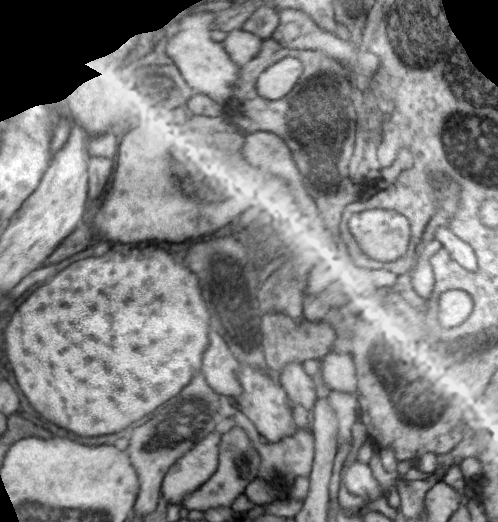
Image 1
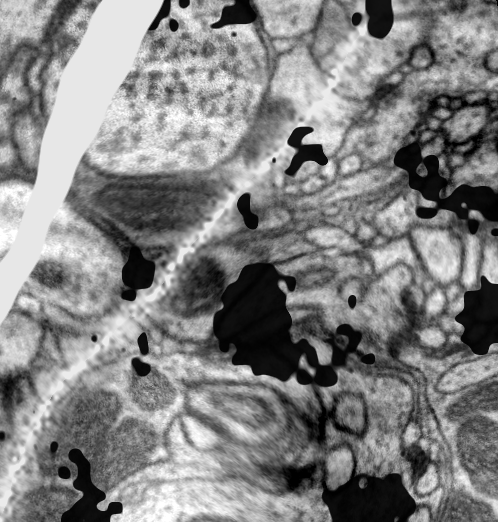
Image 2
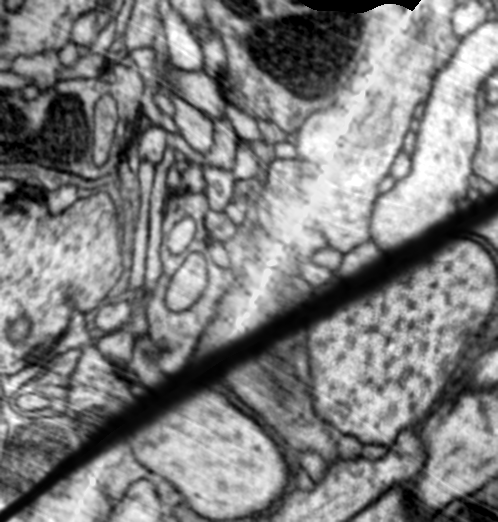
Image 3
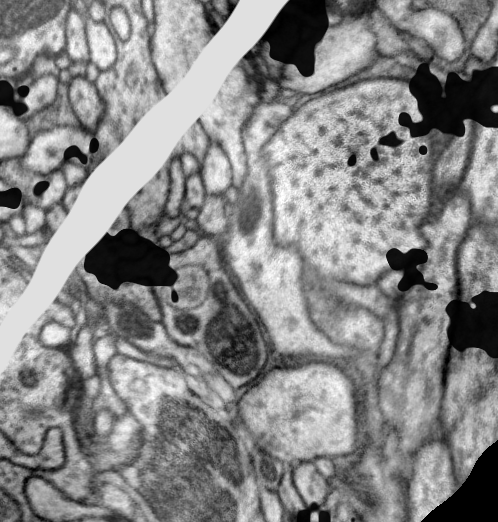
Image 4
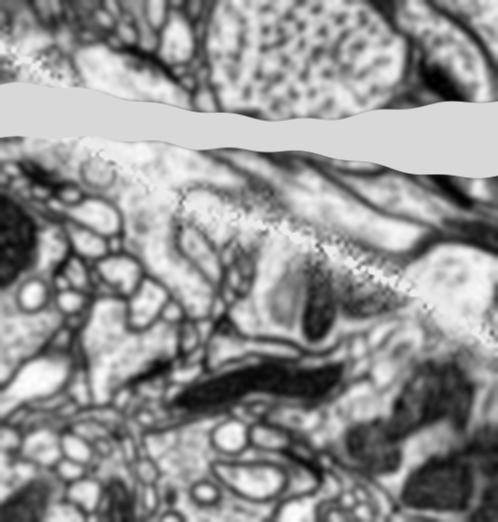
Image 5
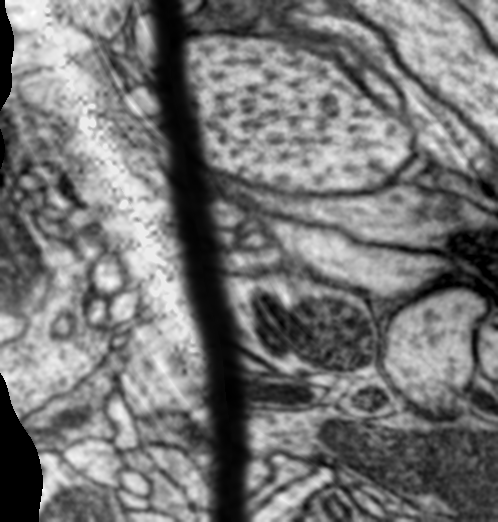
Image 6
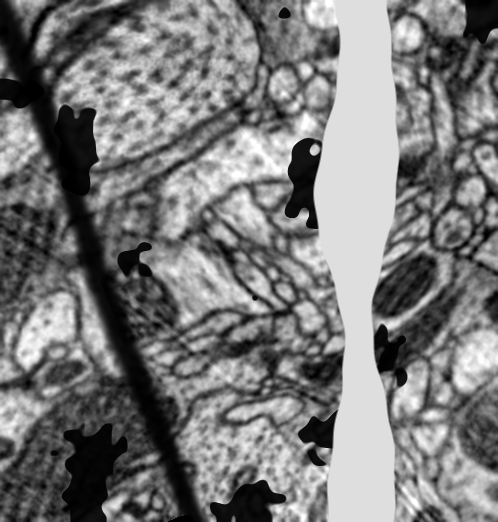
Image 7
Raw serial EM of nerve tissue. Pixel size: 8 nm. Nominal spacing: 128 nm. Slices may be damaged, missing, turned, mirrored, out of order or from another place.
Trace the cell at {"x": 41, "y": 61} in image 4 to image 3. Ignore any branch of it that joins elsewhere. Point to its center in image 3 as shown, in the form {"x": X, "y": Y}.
{"x": 268, "y": 132}

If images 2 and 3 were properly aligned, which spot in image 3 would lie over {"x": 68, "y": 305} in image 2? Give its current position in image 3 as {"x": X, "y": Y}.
{"x": 158, "y": 445}

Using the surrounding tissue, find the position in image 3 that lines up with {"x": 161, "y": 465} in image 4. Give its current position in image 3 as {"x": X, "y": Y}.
{"x": 32, "y": 433}

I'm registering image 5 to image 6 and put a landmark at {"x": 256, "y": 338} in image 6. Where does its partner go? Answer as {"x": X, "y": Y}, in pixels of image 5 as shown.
{"x": 303, "y": 315}

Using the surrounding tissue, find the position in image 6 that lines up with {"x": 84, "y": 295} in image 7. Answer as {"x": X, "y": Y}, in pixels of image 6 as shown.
{"x": 459, "y": 334}

